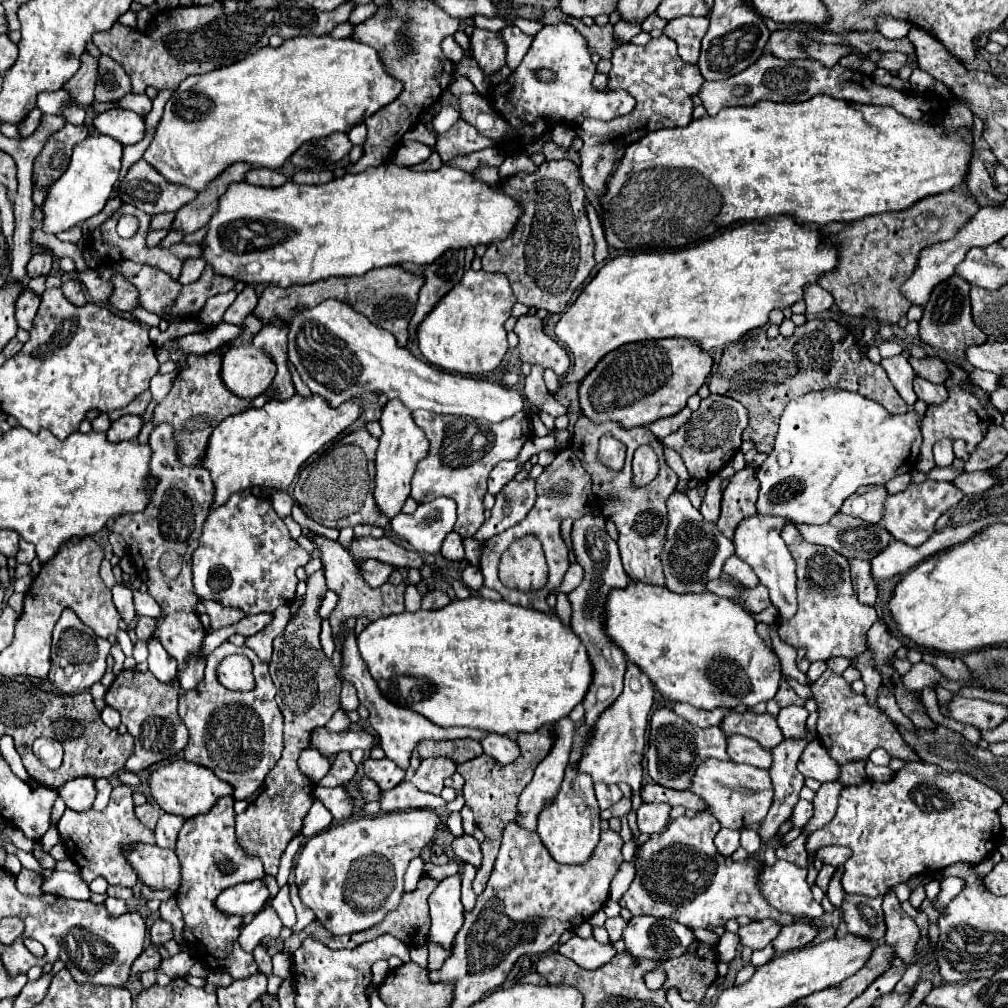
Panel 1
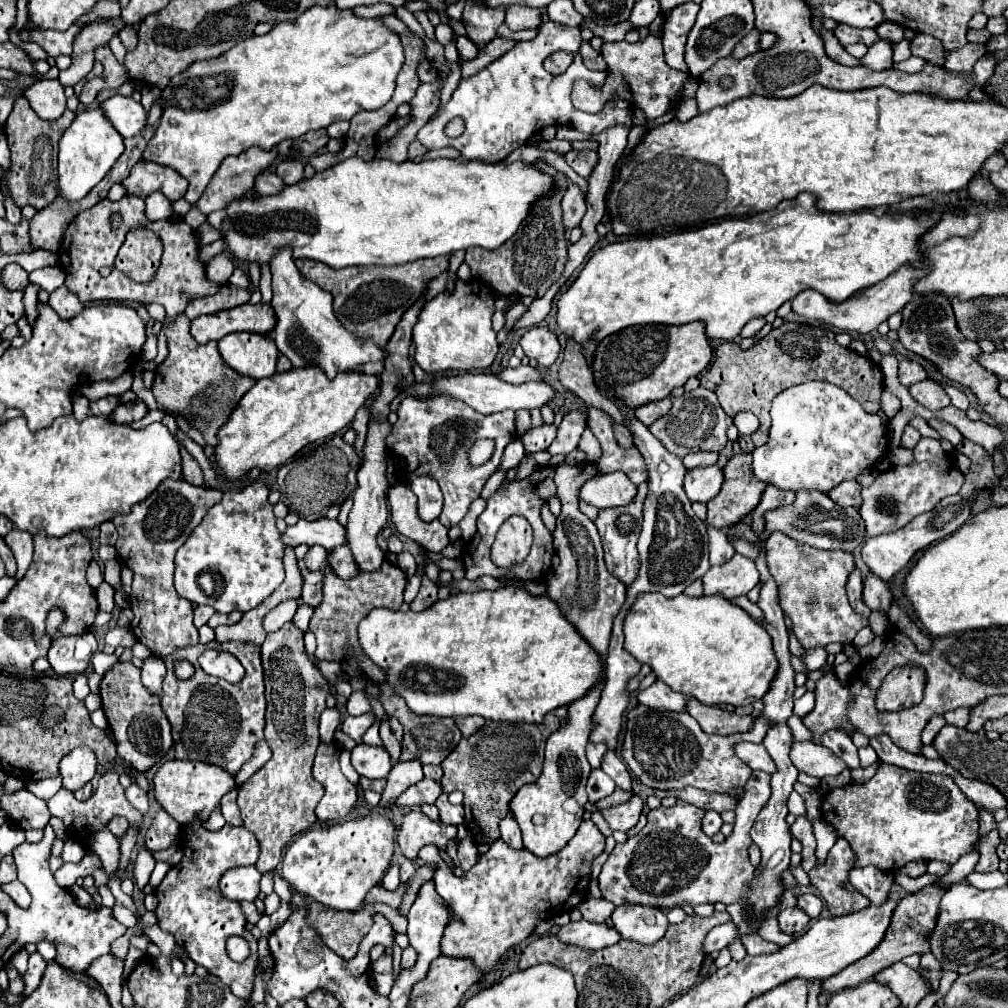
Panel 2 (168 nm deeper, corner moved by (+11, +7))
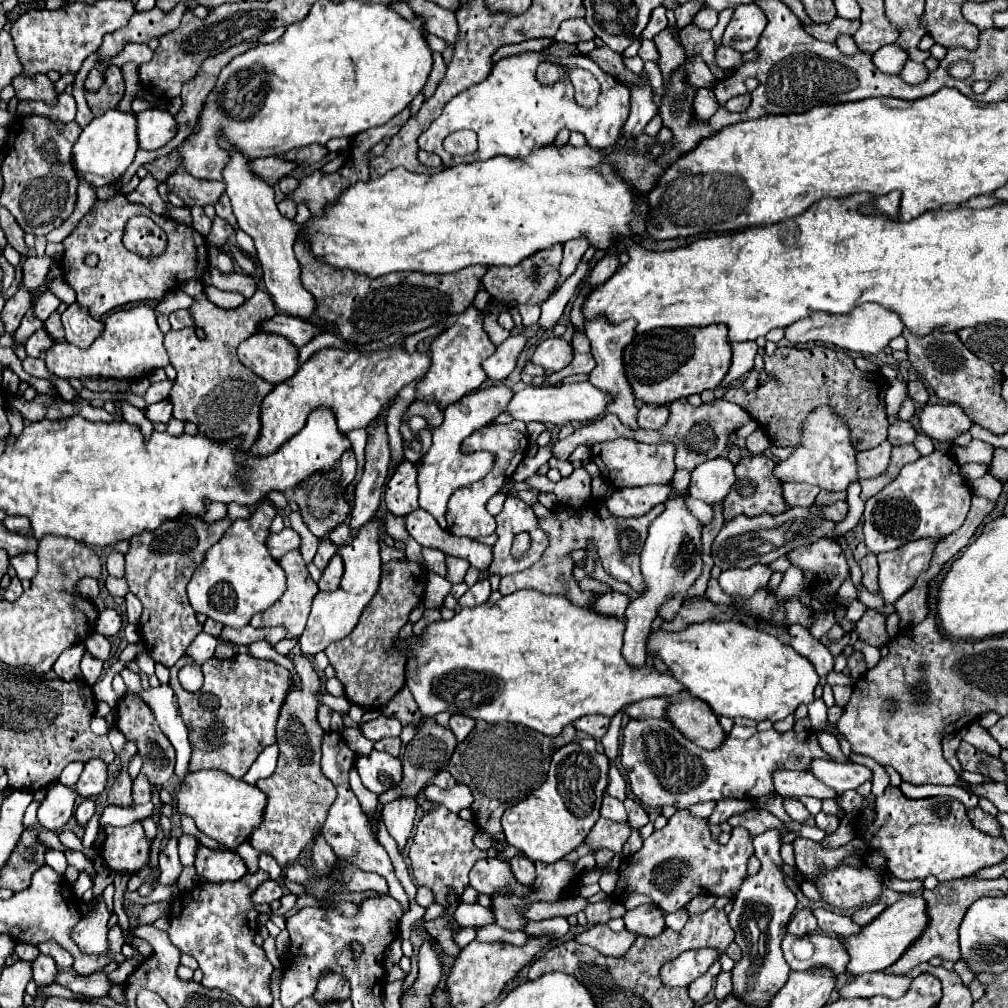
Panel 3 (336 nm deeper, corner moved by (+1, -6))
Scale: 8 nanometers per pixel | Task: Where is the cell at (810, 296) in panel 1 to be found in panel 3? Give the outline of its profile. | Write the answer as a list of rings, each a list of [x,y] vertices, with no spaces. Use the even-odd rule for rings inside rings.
[[[862,304],[854,308],[850,314],[828,314],[828,312],[810,312],[808,318],[798,320],[796,324],[784,330],[784,338],[792,344],[806,344],[806,342],[828,342],[838,348],[846,348],[858,354],[878,354],[882,352],[888,342],[900,336],[904,330],[902,318],[882,306],[882,304]]]

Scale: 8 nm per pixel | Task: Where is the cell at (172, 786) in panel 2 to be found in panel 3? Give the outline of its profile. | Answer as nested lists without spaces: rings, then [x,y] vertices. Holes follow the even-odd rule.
[[[220,770],[190,772],[176,788],[178,814],[192,818],[200,832],[228,848],[238,848],[244,840],[248,840],[252,828],[260,822],[264,804],[264,794],[256,786],[250,786],[244,780],[236,780]]]

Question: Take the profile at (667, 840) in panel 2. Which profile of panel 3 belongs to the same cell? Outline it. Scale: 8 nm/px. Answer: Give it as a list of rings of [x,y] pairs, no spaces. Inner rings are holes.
[[[678,810],[662,830],[654,830],[654,834],[644,840],[640,852],[632,854],[632,858],[622,858],[614,894],[620,902],[624,902],[630,892],[646,894],[664,912],[676,912],[702,894],[734,900],[740,884],[748,878],[746,864],[752,854],[752,836],[746,828],[734,828],[730,842],[722,846],[712,840],[706,818],[696,818],[688,810]]]

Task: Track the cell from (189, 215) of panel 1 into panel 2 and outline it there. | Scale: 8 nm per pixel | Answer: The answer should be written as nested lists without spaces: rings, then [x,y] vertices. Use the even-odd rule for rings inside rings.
[[[250,147],[240,155],[226,157],[206,185],[206,191],[202,193],[196,207],[208,215],[212,211],[228,207],[228,203],[232,203],[234,199],[250,193],[250,189],[254,189],[256,175],[268,169],[276,155],[276,149],[262,151],[260,147]]]

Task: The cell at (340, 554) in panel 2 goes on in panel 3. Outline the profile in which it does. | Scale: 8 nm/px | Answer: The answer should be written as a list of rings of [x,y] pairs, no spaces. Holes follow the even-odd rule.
[[[336,554],[330,560],[330,564],[326,566],[326,570],[322,572],[322,578],[318,582],[318,588],[320,590],[338,590],[342,576],[344,576],[344,562],[342,562],[340,554]]]

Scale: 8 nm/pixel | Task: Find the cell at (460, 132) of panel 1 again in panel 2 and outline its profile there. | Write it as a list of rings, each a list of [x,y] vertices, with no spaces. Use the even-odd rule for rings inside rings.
[[[554,21],[542,23],[538,35],[532,41],[520,41],[514,49],[510,49],[506,55],[502,55],[476,75],[460,79],[450,101],[440,111],[436,111],[436,115],[418,131],[416,139],[428,149],[454,147],[466,159],[504,161],[514,149],[518,149],[532,135],[550,125],[572,125],[586,135],[598,135],[606,127],[618,123],[632,125],[632,107],[630,103],[626,103],[626,99],[612,99],[596,115],[574,109],[570,93],[576,79],[588,79],[590,83],[600,87],[606,81],[606,71],[590,71],[584,67],[582,57],[578,55],[580,41],[582,37],[578,27],[564,27]],[[554,51],[574,53],[572,65],[562,75],[550,75],[542,67],[544,59]],[[454,117],[462,117],[466,129],[460,137],[450,139],[446,137],[444,127]]]

